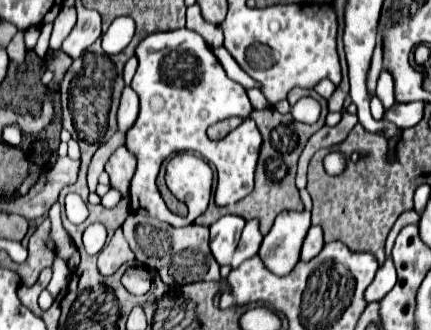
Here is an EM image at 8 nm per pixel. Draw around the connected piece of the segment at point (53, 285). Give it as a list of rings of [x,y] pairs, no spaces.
[[[56,257],[56,261],[54,261],[54,265],[52,265],[52,271],[54,271],[54,275],[52,275],[52,281],[48,283],[48,291],[50,291],[50,295],[52,297],[56,297],[62,289],[66,289],[68,287],[68,277],[70,277],[70,269],[64,265],[64,261],[62,259],[58,259]]]

